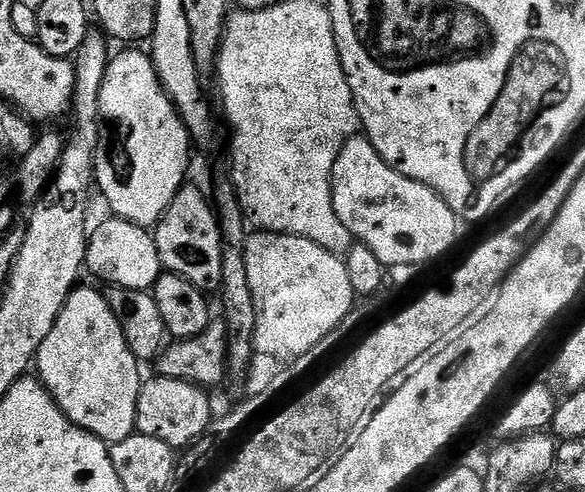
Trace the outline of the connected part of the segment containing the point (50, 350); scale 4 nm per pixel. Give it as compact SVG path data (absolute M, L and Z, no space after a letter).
M82 288L71 293L52 331L40 343L36 376L72 424L115 445L138 428L136 403L144 377L138 374L140 362L132 355L107 296Z

